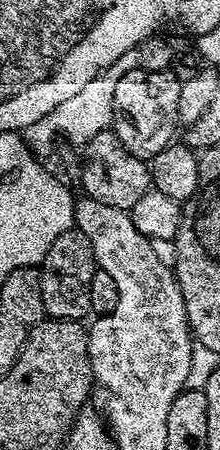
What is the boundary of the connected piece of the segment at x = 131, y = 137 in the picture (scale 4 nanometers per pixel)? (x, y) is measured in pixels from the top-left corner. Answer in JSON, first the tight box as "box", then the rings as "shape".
{"box":[113,68,182,160],"shape":[[[140,68],[128,70],[115,84],[113,97],[113,124],[117,139],[131,152],[131,156],[151,160],[174,141],[173,133],[179,129],[179,88],[182,82],[172,69],[147,72]]]}

